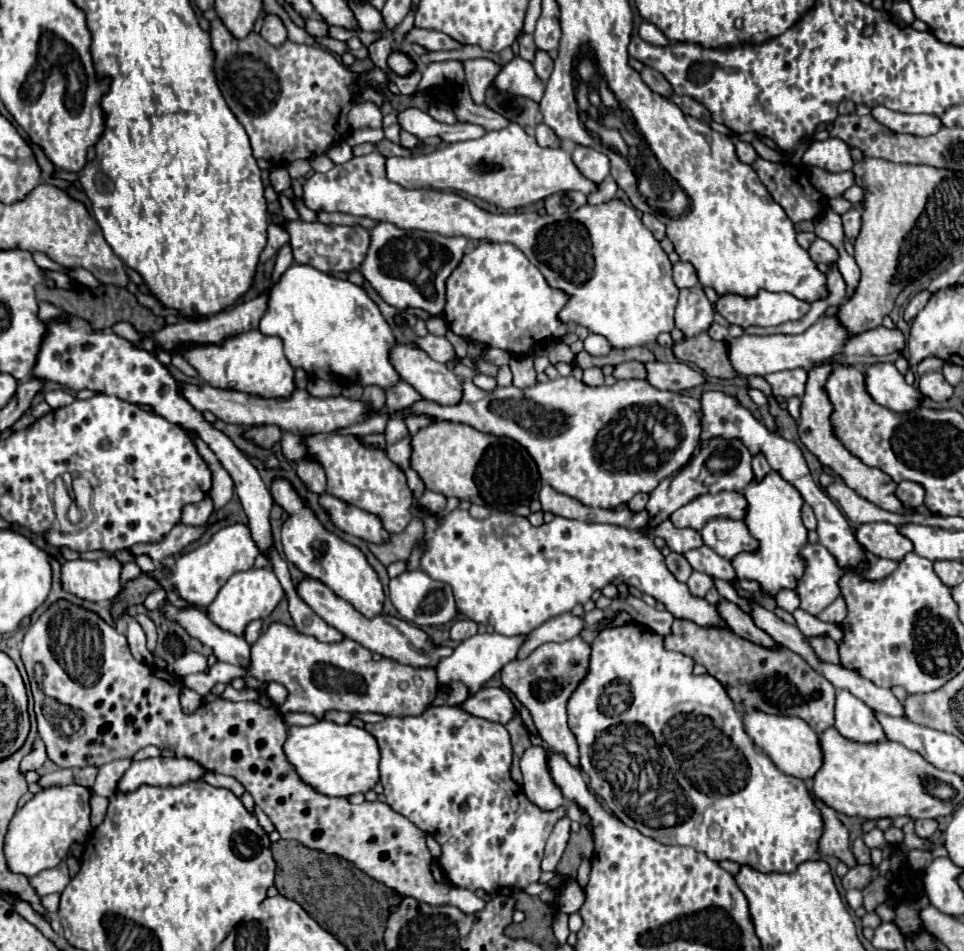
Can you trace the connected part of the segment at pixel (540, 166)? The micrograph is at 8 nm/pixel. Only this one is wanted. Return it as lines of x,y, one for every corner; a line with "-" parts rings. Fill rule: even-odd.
509,124
503,130
487,132
483,138
443,144
431,154
409,158
387,158
387,178
405,188
435,188
435,190
461,190
477,196
503,210
535,204
555,192
579,190
591,194
597,190
575,168
571,154
563,148
541,148
519,124

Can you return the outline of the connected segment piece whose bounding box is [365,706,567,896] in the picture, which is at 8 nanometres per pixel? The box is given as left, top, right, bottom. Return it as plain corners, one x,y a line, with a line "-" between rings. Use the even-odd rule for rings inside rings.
433,706
425,714
421,714
419,718
385,718
383,722
377,722
377,724
365,724
365,730
369,734
373,734
375,740
377,740
377,744
379,744
379,752
381,752
379,780
381,780
381,784
385,788
385,800
387,800
387,804
395,812
407,816
415,826
419,826
421,830
425,830
427,834
431,834
441,844
441,850
443,852
439,856
439,866
443,870
443,876
451,884
455,884
459,888
467,888
467,890
479,890
479,888
483,888
487,894
497,896
497,894
519,892
527,884
533,884
533,882
539,880
545,842
547,842
547,838
549,838
555,822
559,818
563,818
567,812
565,812
565,808
551,810
551,812
539,810
533,802
529,802
529,798
523,794
521,786
511,780
511,776
509,776
509,760
513,760
513,748
511,748
511,742
509,742
509,732
505,730
503,724
495,724
495,722
489,722
485,718
477,718
477,716
465,712
459,706

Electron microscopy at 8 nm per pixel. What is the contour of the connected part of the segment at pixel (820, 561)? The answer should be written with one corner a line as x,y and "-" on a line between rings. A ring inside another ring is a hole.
805,544
799,550
799,558
805,560
805,572
795,586
801,600
799,608
809,614
819,614
839,596
839,580
847,568
841,568
835,556
821,544

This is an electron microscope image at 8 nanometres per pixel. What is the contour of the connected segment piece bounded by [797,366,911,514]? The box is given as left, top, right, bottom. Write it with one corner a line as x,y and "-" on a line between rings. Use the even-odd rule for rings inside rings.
815,366
809,370
809,380
807,380
807,390
805,390
805,396
803,396
803,402
801,402
801,418
797,422
799,426
799,438
801,442
809,448
811,454
815,454
819,458
821,464
833,468
841,478
843,482
853,488
861,498
877,504
879,508
885,508
885,510
891,510
891,512
901,512
901,514
911,514
911,510
903,508
903,504
895,498
895,482
891,482
891,478
887,478
887,474
879,472
879,470
871,470
869,466
863,466
863,462
859,462
859,458
855,458
851,452
847,452
841,442
831,434
831,422
829,422
829,416
831,416
831,402
827,402
827,394
823,390
827,378
831,374
831,366

